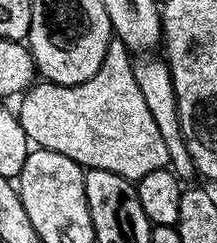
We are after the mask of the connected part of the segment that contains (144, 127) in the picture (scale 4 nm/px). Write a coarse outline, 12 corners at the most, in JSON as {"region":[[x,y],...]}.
{"region":[[115,38],[101,70],[39,82],[28,141],[132,182],[168,167],[161,130]]}

